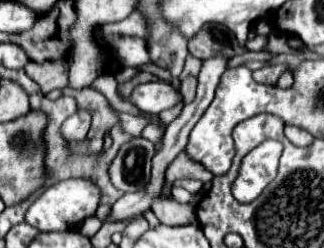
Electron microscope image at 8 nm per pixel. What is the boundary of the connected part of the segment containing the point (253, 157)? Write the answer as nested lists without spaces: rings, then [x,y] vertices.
[[[265,140],[253,148],[241,164],[241,172],[233,182],[233,196],[239,202],[255,200],[263,188],[275,178],[281,158],[281,142]]]

